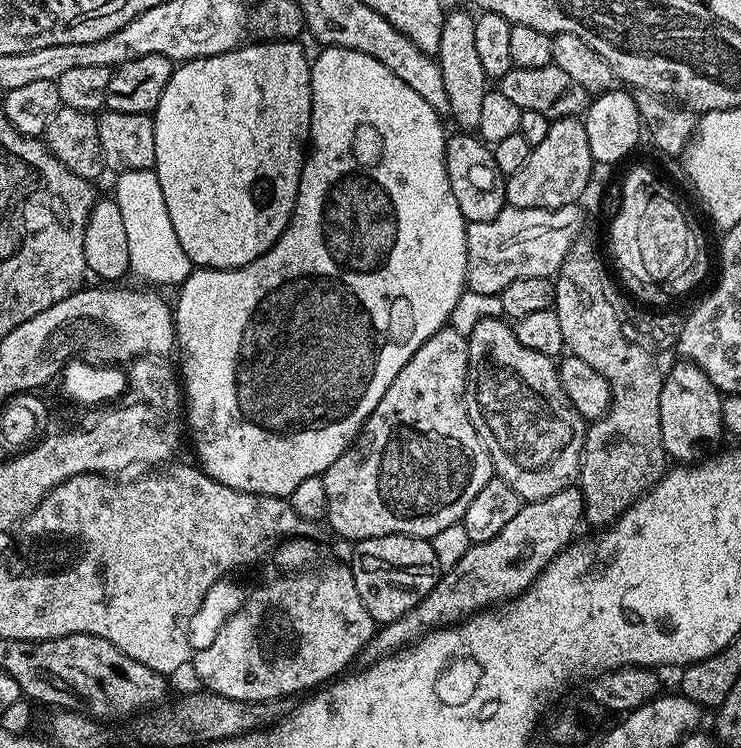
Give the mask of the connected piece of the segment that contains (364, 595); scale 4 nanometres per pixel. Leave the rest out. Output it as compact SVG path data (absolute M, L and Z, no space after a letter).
M390 534L355 541L353 548L356 549L352 552L350 567L354 586L358 586L358 594L366 606L370 618L375 620L377 625L389 624L402 618L402 614L406 614L414 606L418 606L418 602L422 602L422 598L426 598L426 594L430 594L430 590L434 590L434 586L440 581L442 569L438 562L438 554L434 554L431 539L423 536Z

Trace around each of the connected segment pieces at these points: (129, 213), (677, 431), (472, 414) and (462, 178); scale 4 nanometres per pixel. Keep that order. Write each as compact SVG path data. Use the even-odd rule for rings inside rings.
M151 168L119 173L116 179L114 199L122 210L122 222L126 226L126 243L130 246L130 272L141 276L145 285L173 284L179 286L194 270L191 258L182 250L178 234L174 234L174 222L166 214L166 198L162 198L162 186Z
M681 359L672 369L667 369L662 386L662 398L658 406L658 414L662 414L662 446L665 453L673 461L684 466L691 466L705 458L711 457L721 447L720 439L725 439L724 419L722 406L724 405L722 393L716 389L714 382L706 378L706 374L691 360Z
M488 316L478 321L472 332L467 333L468 417L490 454L493 473L506 482L506 486L510 486L510 490L514 490L521 501L550 498L550 494L558 494L558 490L569 487L577 479L586 421L578 414L578 410L574 410L570 398L566 398L566 390L562 390L557 361L546 354L538 354L538 350L522 346L516 337L515 327L500 320Z
M463 130L455 134L457 136L449 135L444 141L446 174L450 178L450 190L454 190L458 210L462 210L468 224L490 222L498 218L498 214L506 206L504 198L506 177L498 170L498 162L494 162L491 147L485 144L479 135L469 134Z

